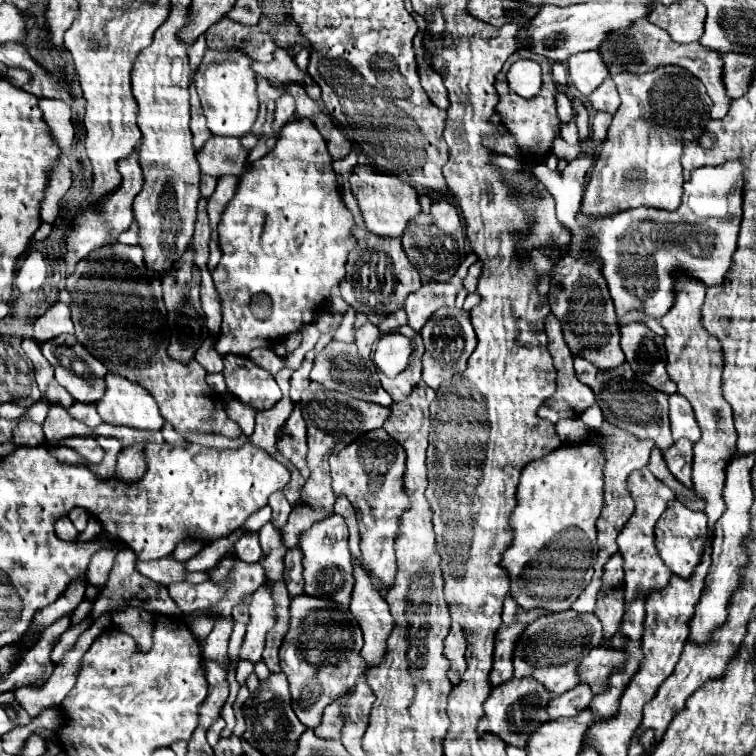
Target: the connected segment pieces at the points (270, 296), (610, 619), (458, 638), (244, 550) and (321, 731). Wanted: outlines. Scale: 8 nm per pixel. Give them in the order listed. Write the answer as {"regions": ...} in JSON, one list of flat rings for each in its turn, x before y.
{"regions":[[[294,118,290,120,288,124,282,126,282,130,278,132,278,142,276,146,264,156,260,158,258,162,252,162,248,164,246,172,242,174,240,178,240,184,238,184,238,190,234,194,234,198,230,200,230,204,226,206,220,222,218,222,218,242,220,242,220,250,222,250,222,258,220,258,220,264,216,266,216,270,212,272,212,278,214,278,214,286,220,294,220,304,222,304,222,330,220,330,220,336,218,336,218,342,216,342,216,350,218,354,248,354,252,352,254,348,262,344,270,344,270,342,276,342,276,334,282,336,288,336,292,332,298,332,304,324,310,324,318,318,320,314,320,308,318,306,324,306,326,300,330,298,330,292,334,286,338,286,344,276,346,276,346,260,348,260,348,254,350,250,356,248,356,238,352,236,352,226,354,226,354,220,352,220,352,212,344,206,342,202,342,196,340,196,340,190,338,190,338,180,336,180,336,172,332,168,332,158,328,154,328,144,324,142,322,134,316,130,316,126,312,124,312,120,308,118]],[[618,552,604,566,604,590,594,612,604,626,604,638,610,638,624,616,624,560]],[[452,628,444,640,444,656,450,660,448,678,452,684,460,682,460,674,464,672,464,650,466,642,460,628]],[[246,532,235,544,234,554,244,562,258,562,262,556,262,546,258,532]],[[338,698,336,702,332,702,332,704,324,710,320,726,314,728,316,736,320,736,320,738,328,738,328,740,336,740,336,738,340,738,340,730,342,730,342,726,344,726,342,714,340,714,340,706,342,706,342,704,344,704,344,700]]]}

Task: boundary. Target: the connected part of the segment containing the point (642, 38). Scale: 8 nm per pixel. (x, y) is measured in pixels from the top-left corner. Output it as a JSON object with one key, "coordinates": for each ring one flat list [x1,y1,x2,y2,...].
{"coordinates":[[638,18,634,20,624,32,610,32,606,36,606,40,602,42,602,46,598,48,598,54,602,56,604,64,608,66,608,72,620,74,620,72,630,72,630,74,644,74,650,70,656,70,658,66,680,66,684,70,688,70,690,74,694,74,696,78,702,80,706,86,707,94,714,102,712,106,712,118,722,118,728,112,730,106,730,98,724,94,724,86,720,82,720,70,722,70,722,62,718,58,716,52,700,46,700,42,690,42,690,44,676,44,672,42,672,38,658,26,650,24,646,18]]}

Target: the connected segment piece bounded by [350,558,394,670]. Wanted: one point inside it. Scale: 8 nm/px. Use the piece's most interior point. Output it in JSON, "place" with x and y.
{"place":[368,607]}

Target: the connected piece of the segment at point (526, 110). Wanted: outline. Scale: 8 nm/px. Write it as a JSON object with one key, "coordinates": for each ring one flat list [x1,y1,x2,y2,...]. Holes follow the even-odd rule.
{"coordinates":[[524,50,524,54,520,54,520,52,512,54,512,56,504,62,500,74,496,76,496,90,498,90,498,96,500,96,496,110,500,112,502,122,504,122,504,126,508,128,508,132,516,138,516,142,518,142,522,154,524,154,524,162,526,162,526,164,528,164,528,162,532,162,532,164,540,162,540,158,544,158,544,154,550,152,552,140,558,136,556,130,558,130,558,126,560,126,560,118,558,118,558,114,556,114,556,104,554,104,556,84,554,84,554,80,552,80,552,66,550,66,550,62,548,62,546,58,540,58,538,54,530,54,530,52,526,52,526,50],[520,58,536,60,536,62,542,66,542,90,540,90,540,94,534,96,534,98,522,98,522,96,518,96,518,94,508,86,506,72,508,72,508,68,510,68,516,60,520,60]]}

